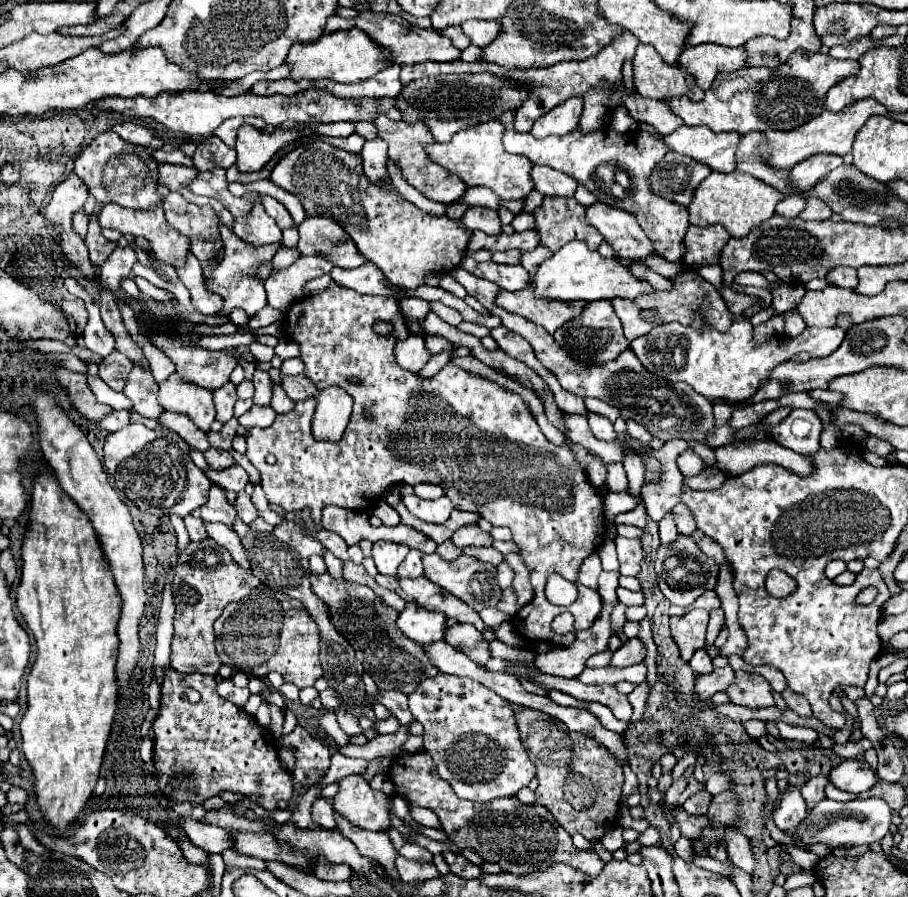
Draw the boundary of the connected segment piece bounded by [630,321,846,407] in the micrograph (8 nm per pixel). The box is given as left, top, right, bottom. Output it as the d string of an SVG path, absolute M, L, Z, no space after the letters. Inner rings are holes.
M740 321L732 323L726 333L716 329L706 329L704 333L698 331L700 327L684 327L680 323L666 323L650 333L636 337L630 343L630 351L640 359L640 363L660 379L670 383L684 381L696 393L710 399L710 403L726 401L730 405L744 405L754 397L760 383L768 379L772 369L788 359L792 359L800 351L808 351L812 357L828 357L834 353L840 343L844 341L844 331L838 327L822 329L822 327L806 327L800 335L776 335L764 345L756 345L752 341L752 323Z

